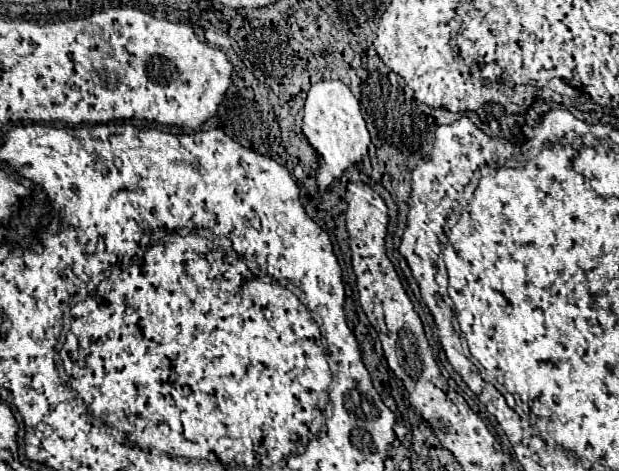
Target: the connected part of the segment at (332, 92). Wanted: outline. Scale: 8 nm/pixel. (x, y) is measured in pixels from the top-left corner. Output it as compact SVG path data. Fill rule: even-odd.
M323 80L311 86L305 100L305 118L301 128L309 144L321 156L321 170L317 170L319 190L329 188L331 182L347 170L347 166L357 164L367 154L367 146L371 142L359 100L341 80Z

